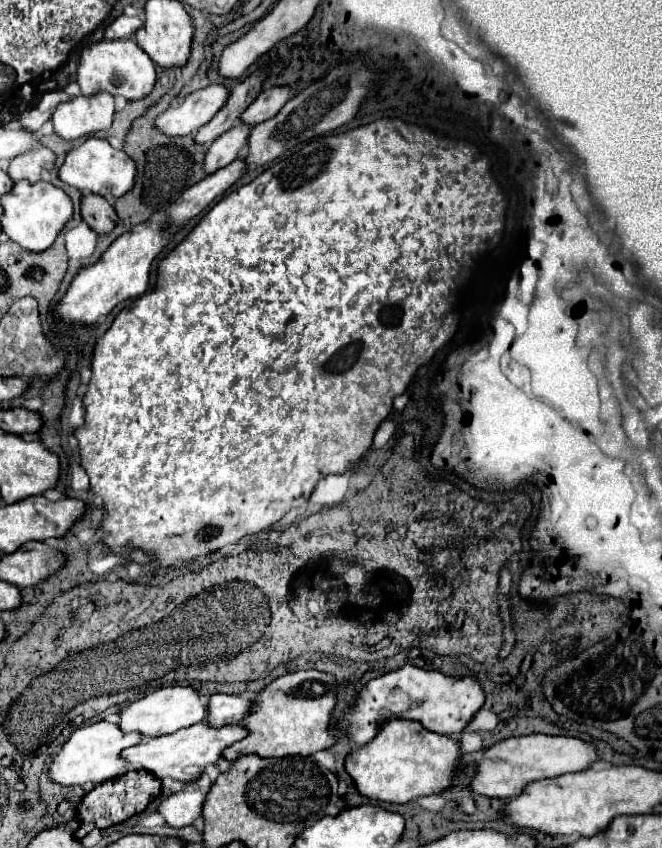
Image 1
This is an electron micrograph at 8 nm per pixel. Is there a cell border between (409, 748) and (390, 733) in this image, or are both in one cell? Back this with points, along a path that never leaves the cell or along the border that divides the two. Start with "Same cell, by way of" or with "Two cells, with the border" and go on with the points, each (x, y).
Same cell, by way of (395, 749)

